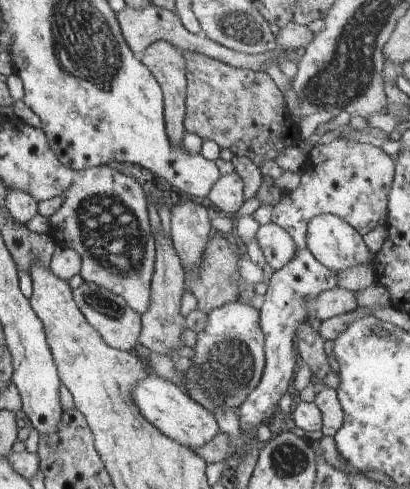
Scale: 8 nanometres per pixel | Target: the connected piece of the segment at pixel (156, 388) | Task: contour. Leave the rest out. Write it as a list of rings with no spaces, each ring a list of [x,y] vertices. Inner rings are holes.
[[[152,372],[133,387],[132,398],[146,420],[149,420],[162,434],[189,449],[204,446],[221,431],[216,417],[206,407],[196,402],[178,385]]]

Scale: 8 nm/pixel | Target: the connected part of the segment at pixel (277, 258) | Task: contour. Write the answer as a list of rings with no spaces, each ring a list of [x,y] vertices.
[[[273,223],[258,228],[252,238],[257,239],[268,266],[276,271],[284,268],[294,258],[294,252],[297,251],[290,235]]]

